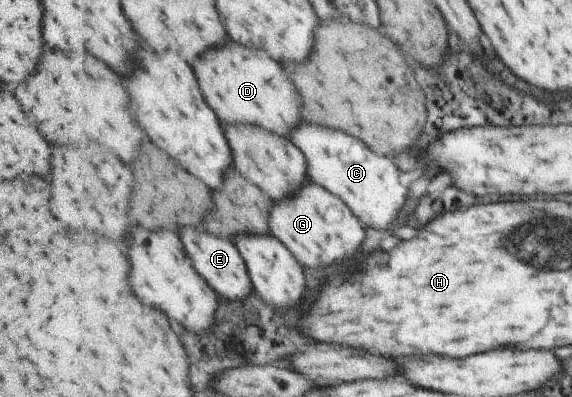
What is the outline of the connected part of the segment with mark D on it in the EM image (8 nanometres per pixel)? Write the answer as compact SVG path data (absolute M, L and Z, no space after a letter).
M229 39L229 43L207 51L197 61L197 79L201 79L201 91L205 91L205 99L209 99L223 123L257 123L285 137L299 123L299 93L283 73L283 67L265 49L249 49Z

